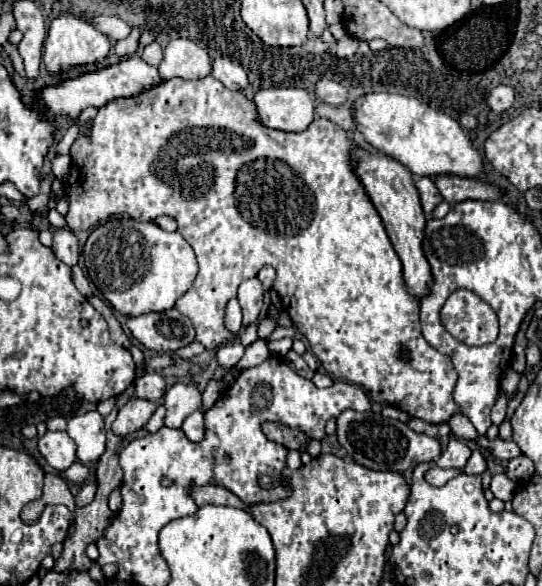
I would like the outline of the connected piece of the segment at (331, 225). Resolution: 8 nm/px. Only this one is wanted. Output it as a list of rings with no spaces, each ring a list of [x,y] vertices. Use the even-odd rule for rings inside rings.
[[[208,75],[206,79],[198,79],[198,81],[172,77],[168,81],[158,83],[152,89],[144,89],[138,95],[108,101],[104,107],[98,109],[98,115],[92,121],[90,135],[84,135],[84,133],[78,135],[78,139],[74,141],[74,145],[70,149],[72,169],[70,169],[68,179],[64,179],[64,191],[70,199],[70,211],[66,215],[68,225],[54,231],[52,249],[54,249],[54,253],[60,261],[64,261],[66,265],[72,267],[72,265],[78,263],[80,255],[79,242],[74,235],[74,231],[94,229],[96,225],[104,224],[111,217],[124,213],[127,213],[136,221],[152,221],[154,215],[170,215],[170,217],[176,219],[178,231],[182,233],[182,237],[192,245],[192,249],[198,257],[198,265],[200,265],[200,271],[198,271],[198,277],[196,277],[194,285],[190,287],[190,291],[186,295],[182,295],[176,301],[174,307],[194,323],[196,341],[200,341],[206,349],[218,349],[220,345],[234,339],[234,333],[228,331],[226,325],[224,325],[226,303],[232,297],[236,297],[236,289],[244,279],[254,277],[262,269],[262,265],[272,265],[276,269],[274,291],[280,295],[284,311],[290,315],[296,329],[308,339],[312,353],[318,357],[318,361],[324,365],[324,369],[334,379],[344,379],[344,381],[356,383],[356,385],[364,387],[374,401],[396,405],[396,407],[408,411],[412,417],[420,417],[420,419],[432,421],[432,423],[444,423],[444,421],[450,419],[450,415],[458,413],[458,407],[452,401],[452,389],[456,385],[456,371],[452,367],[450,357],[438,353],[436,349],[432,349],[420,333],[418,301],[406,291],[406,285],[404,285],[404,279],[402,279],[402,263],[400,263],[400,259],[398,259],[398,255],[396,255],[396,251],[394,251],[394,247],[388,239],[388,233],[382,225],[382,219],[380,219],[378,211],[374,209],[368,193],[364,191],[364,185],[360,183],[358,175],[354,173],[352,151],[356,147],[358,147],[358,143],[352,139],[352,133],[338,127],[336,123],[332,123],[328,119],[314,119],[312,125],[302,133],[286,133],[286,131],[270,129],[270,127],[262,125],[262,121],[256,113],[254,101],[246,99],[240,91],[226,89],[212,75]],[[400,343],[410,349],[410,361],[402,361],[398,357]]]

